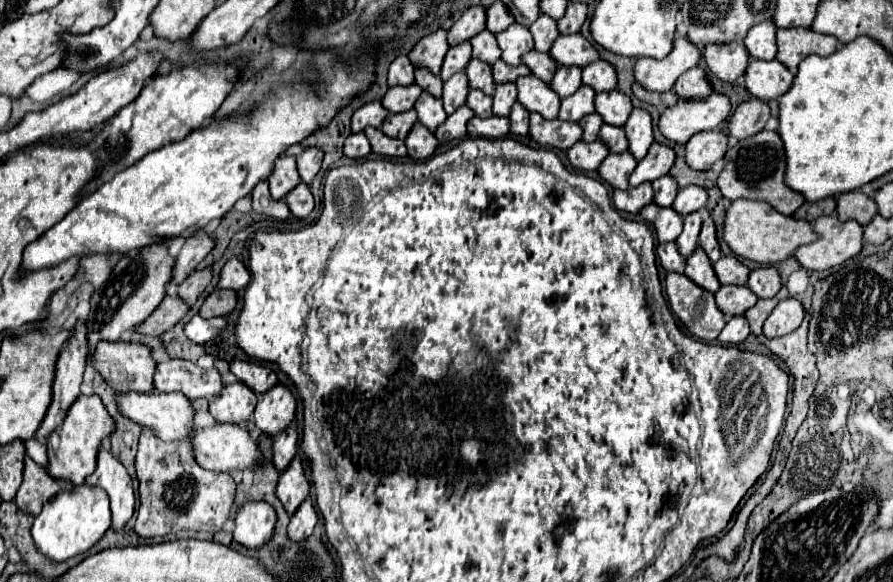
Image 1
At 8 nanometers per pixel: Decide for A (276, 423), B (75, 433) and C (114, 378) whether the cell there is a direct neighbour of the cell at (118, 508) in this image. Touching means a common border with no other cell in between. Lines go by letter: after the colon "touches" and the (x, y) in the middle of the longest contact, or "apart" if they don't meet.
A: apart
B: touches (96, 465)
C: apart

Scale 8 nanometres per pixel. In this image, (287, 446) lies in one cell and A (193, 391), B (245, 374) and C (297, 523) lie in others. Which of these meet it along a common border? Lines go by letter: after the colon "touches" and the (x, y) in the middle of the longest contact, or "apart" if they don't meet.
A: apart
B: apart
C: apart

